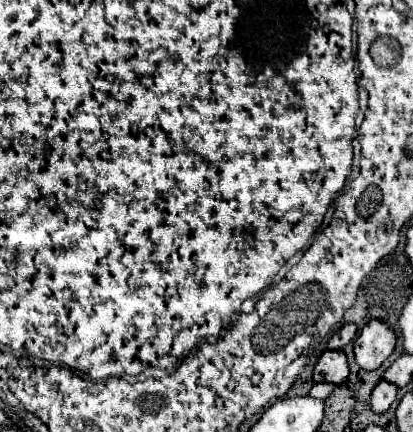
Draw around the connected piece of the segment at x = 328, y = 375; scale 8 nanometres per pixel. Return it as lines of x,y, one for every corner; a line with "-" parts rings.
324,351
312,371
314,383
342,385
348,379
348,363
342,351

